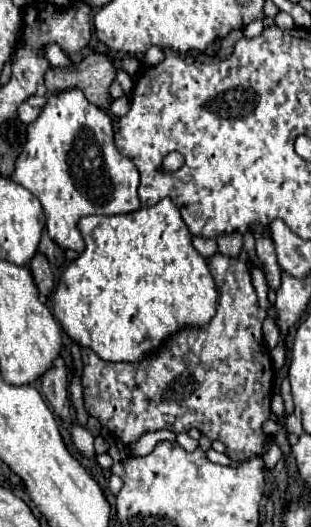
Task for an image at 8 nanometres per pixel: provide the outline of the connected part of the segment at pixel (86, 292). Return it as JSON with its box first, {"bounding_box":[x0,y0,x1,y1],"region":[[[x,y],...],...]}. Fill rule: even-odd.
{"bounding_box":[52,199,218,363],"region":[[[162,199],[162,201],[158,201],[152,207],[142,207],[142,209],[134,211],[134,213],[126,213],[126,215],[92,215],[92,217],[82,217],[78,221],[78,229],[80,229],[80,233],[84,237],[86,249],[62,273],[62,277],[58,281],[58,287],[54,291],[54,307],[52,307],[52,311],[54,311],[54,317],[60,321],[62,329],[68,333],[68,337],[78,341],[82,347],[90,347],[100,359],[112,361],[112,363],[118,363],[118,361],[132,361],[132,363],[136,363],[144,355],[154,353],[164,343],[164,339],[174,335],[176,331],[180,331],[184,327],[206,327],[206,323],[214,317],[216,301],[218,301],[216,283],[214,283],[214,279],[210,275],[206,259],[200,253],[196,253],[196,249],[192,245],[192,235],[190,235],[186,223],[182,221],[178,207],[170,199]]]}

